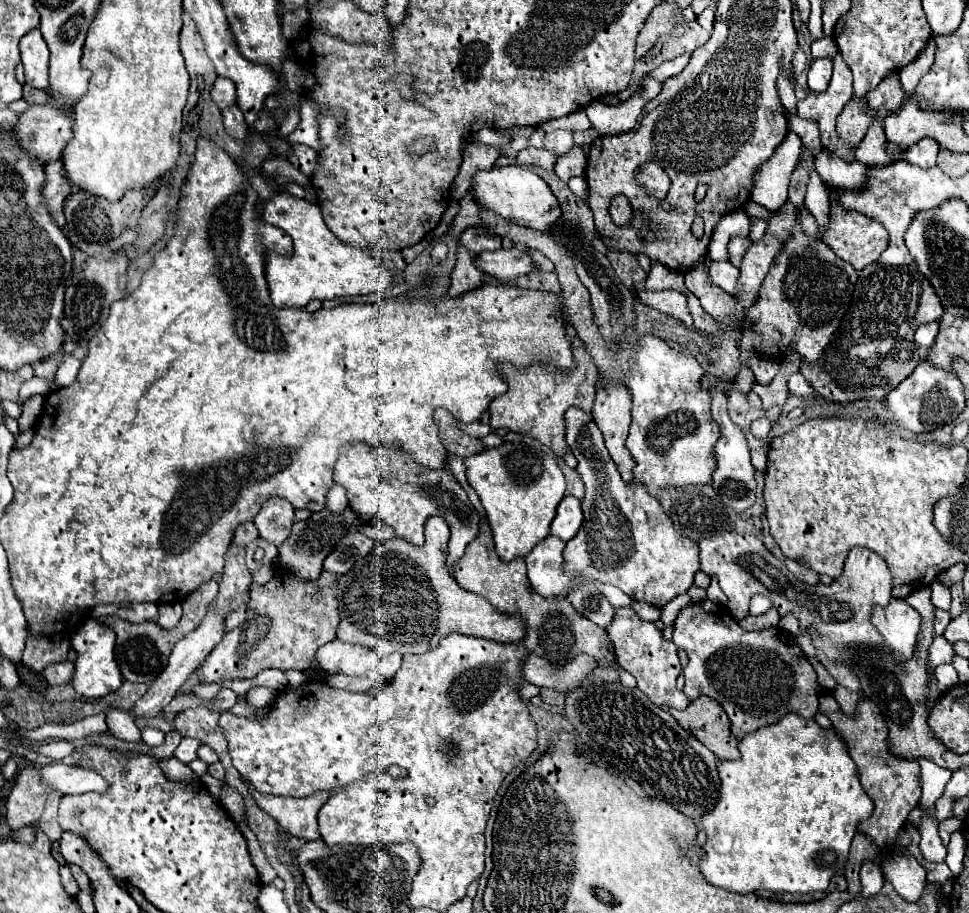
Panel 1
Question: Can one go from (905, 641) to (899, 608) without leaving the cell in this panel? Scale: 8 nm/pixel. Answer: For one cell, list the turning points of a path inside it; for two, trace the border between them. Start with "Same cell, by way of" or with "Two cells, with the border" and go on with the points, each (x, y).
Same cell, by way of (902, 624)

